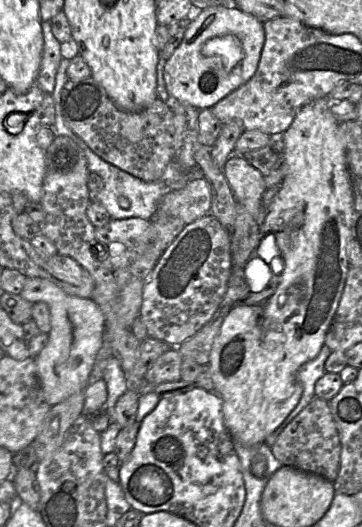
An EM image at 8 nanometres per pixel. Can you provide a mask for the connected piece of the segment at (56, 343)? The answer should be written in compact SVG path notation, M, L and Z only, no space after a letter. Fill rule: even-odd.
M27 277L19 295L32 304L45 302L49 307L51 328L48 343L34 358L45 399L53 406L88 386L103 343L105 318L92 298L70 295L44 278Z

